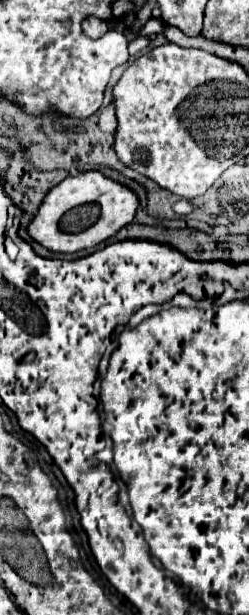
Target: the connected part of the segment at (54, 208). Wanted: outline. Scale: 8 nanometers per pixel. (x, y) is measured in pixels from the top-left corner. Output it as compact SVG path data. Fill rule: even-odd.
M99 170L79 172L77 176L67 176L61 184L57 184L53 190L49 190L49 194L45 196L45 202L41 204L41 210L37 212L37 216L29 224L29 236L33 240L37 240L39 244L43 244L45 248L53 250L53 252L85 250L85 248L97 246L99 242L111 238L123 226L133 222L137 208L139 208L139 198L137 198L137 194L131 188L127 188L127 186L107 178L107 176L103 176ZM85 202L97 202L101 206L101 218L97 220L97 224L93 224L93 228L87 228L87 230L83 230L79 234L63 232L61 226L59 226L63 214L67 210L79 206L79 204L85 204Z

